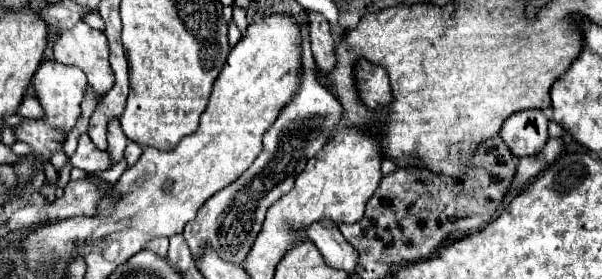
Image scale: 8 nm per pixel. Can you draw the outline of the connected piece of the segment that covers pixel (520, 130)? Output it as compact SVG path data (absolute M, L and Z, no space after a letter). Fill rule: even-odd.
M544 110L516 112L504 122L500 136L514 156L536 154L548 140L548 116Z

